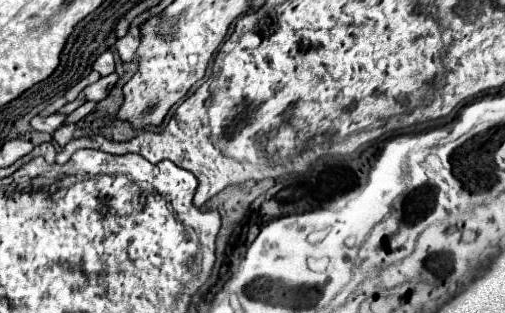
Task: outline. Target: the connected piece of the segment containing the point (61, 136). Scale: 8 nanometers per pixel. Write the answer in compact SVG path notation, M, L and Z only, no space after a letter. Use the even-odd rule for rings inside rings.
M63 124L63 126L53 134L53 138L55 138L55 142L57 142L59 146L65 146L65 144L73 138L73 132L75 132L75 124Z

